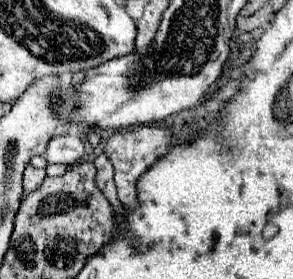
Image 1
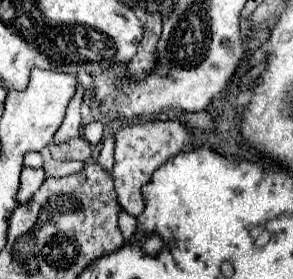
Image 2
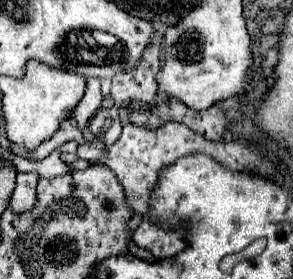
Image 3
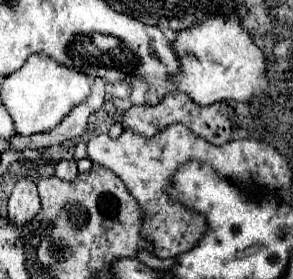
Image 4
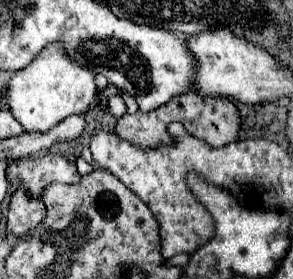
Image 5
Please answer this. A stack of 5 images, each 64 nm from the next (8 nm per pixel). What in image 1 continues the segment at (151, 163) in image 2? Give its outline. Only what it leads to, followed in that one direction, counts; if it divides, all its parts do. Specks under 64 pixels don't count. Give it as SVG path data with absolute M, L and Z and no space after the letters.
M154 124L152 126L138 126L132 130L124 130L124 132L114 132L108 138L108 142L104 146L104 154L108 156L108 160L114 166L114 180L116 180L116 188L118 188L118 198L126 208L136 208L136 180L160 156L166 154L170 144L174 144L172 132L168 128L160 128Z

